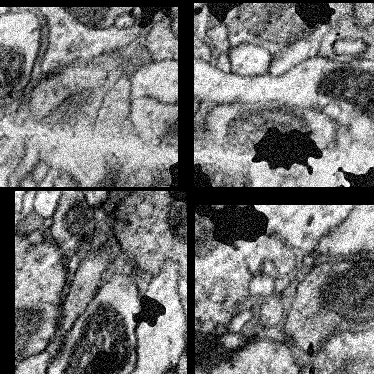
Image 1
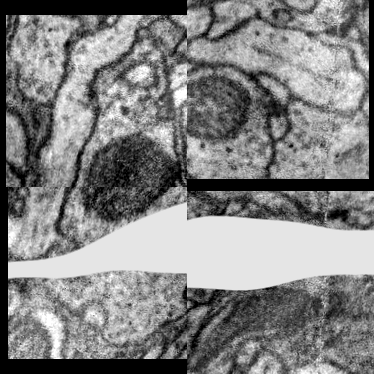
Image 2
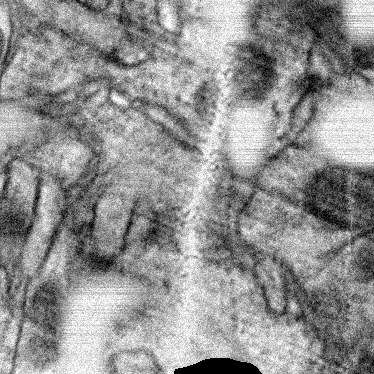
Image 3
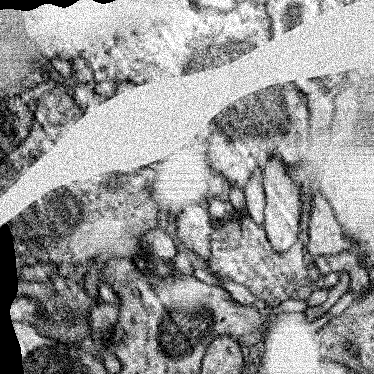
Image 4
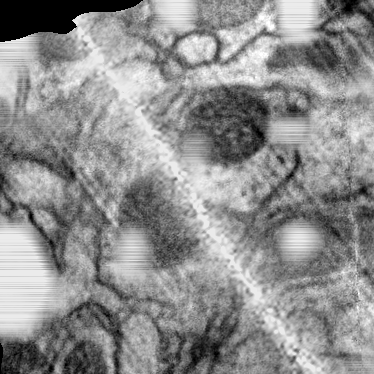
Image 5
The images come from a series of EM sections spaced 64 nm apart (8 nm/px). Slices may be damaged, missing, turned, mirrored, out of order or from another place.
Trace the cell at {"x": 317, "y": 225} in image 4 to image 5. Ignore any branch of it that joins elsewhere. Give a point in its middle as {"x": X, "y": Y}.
{"x": 26, "y": 182}

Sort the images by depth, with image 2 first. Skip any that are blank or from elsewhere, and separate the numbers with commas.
2, 5, 1, 3, 4

